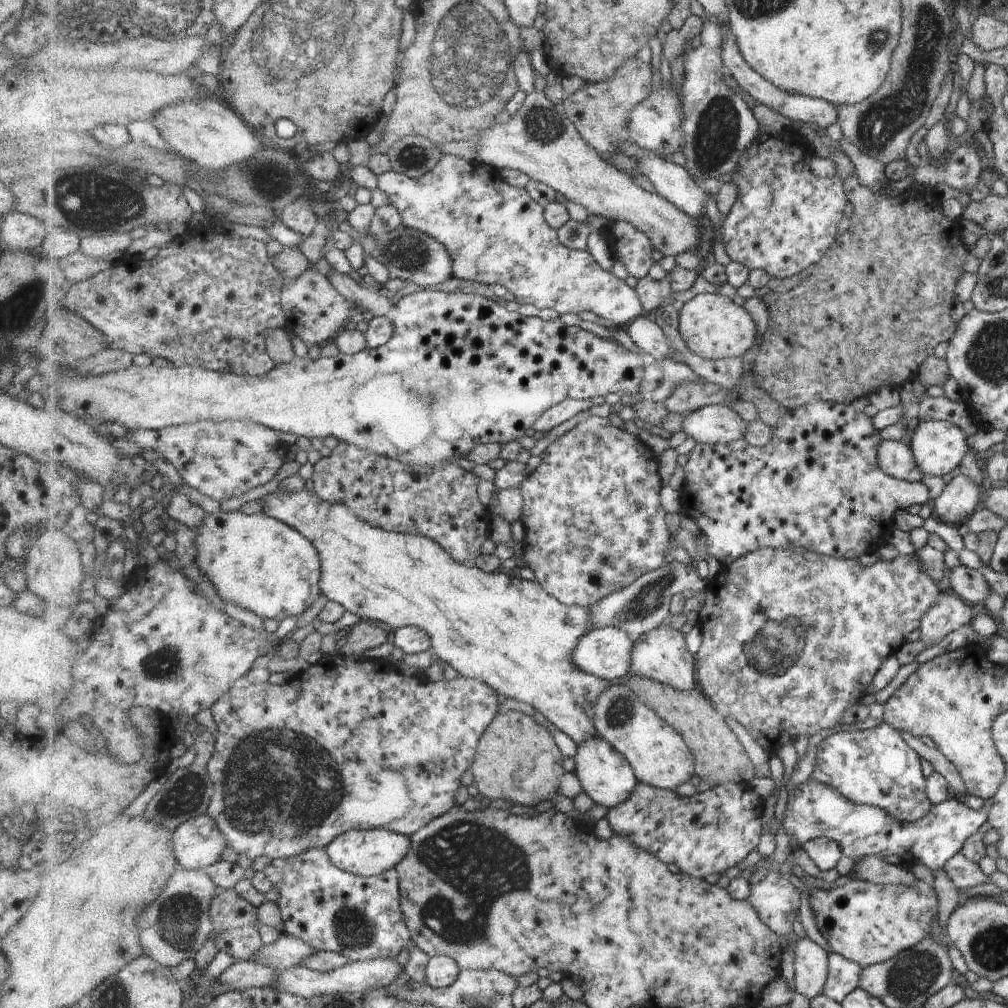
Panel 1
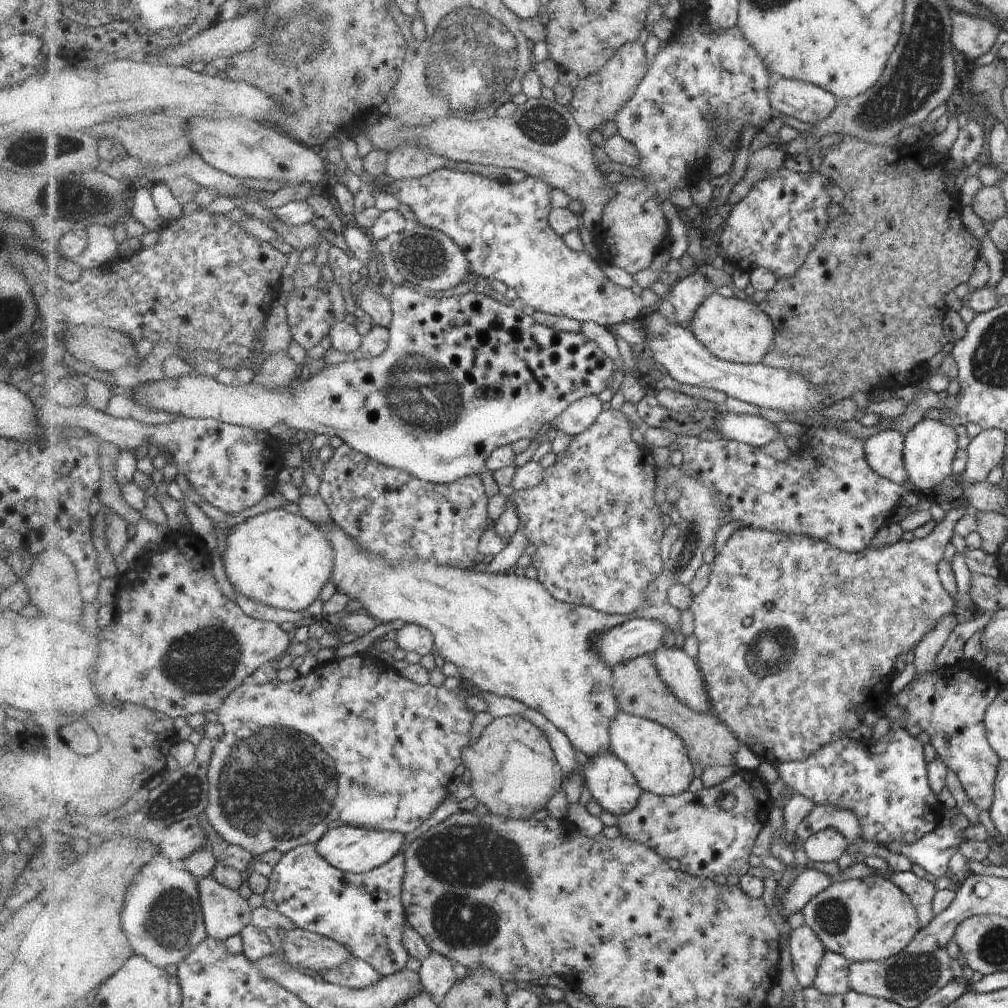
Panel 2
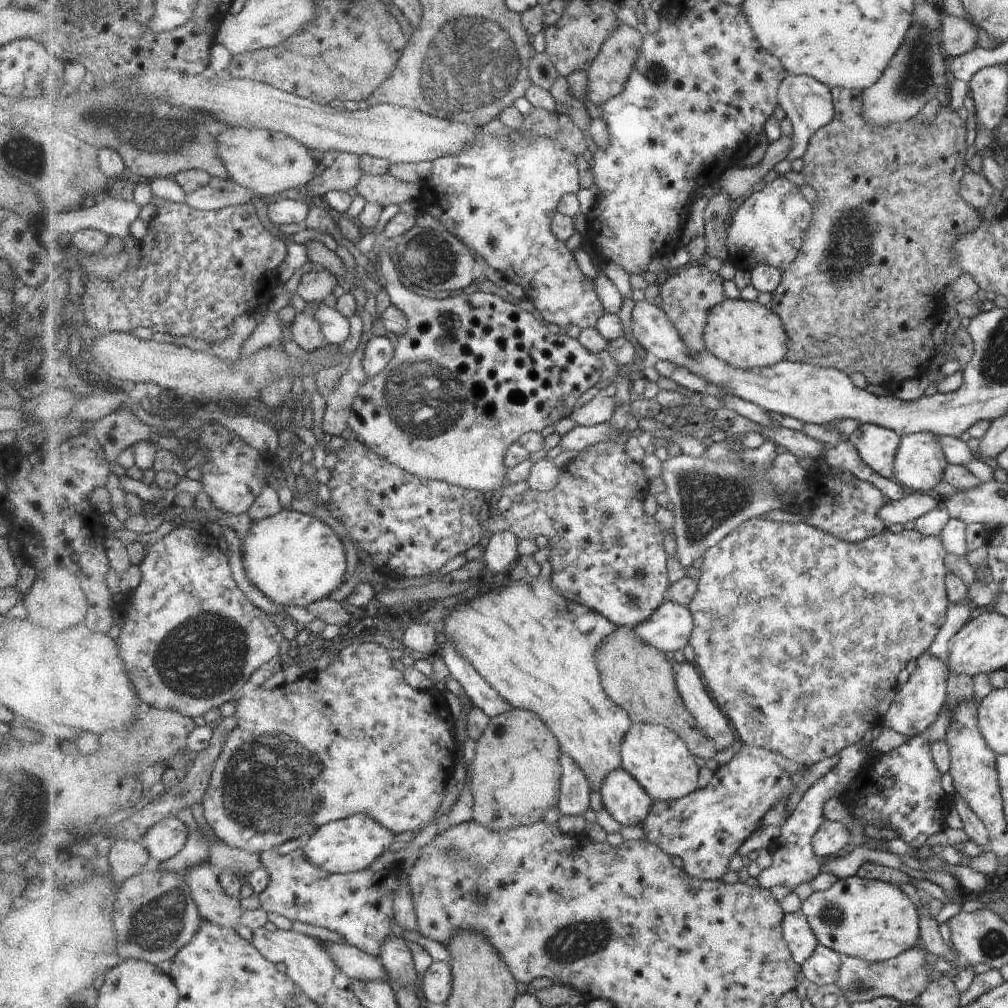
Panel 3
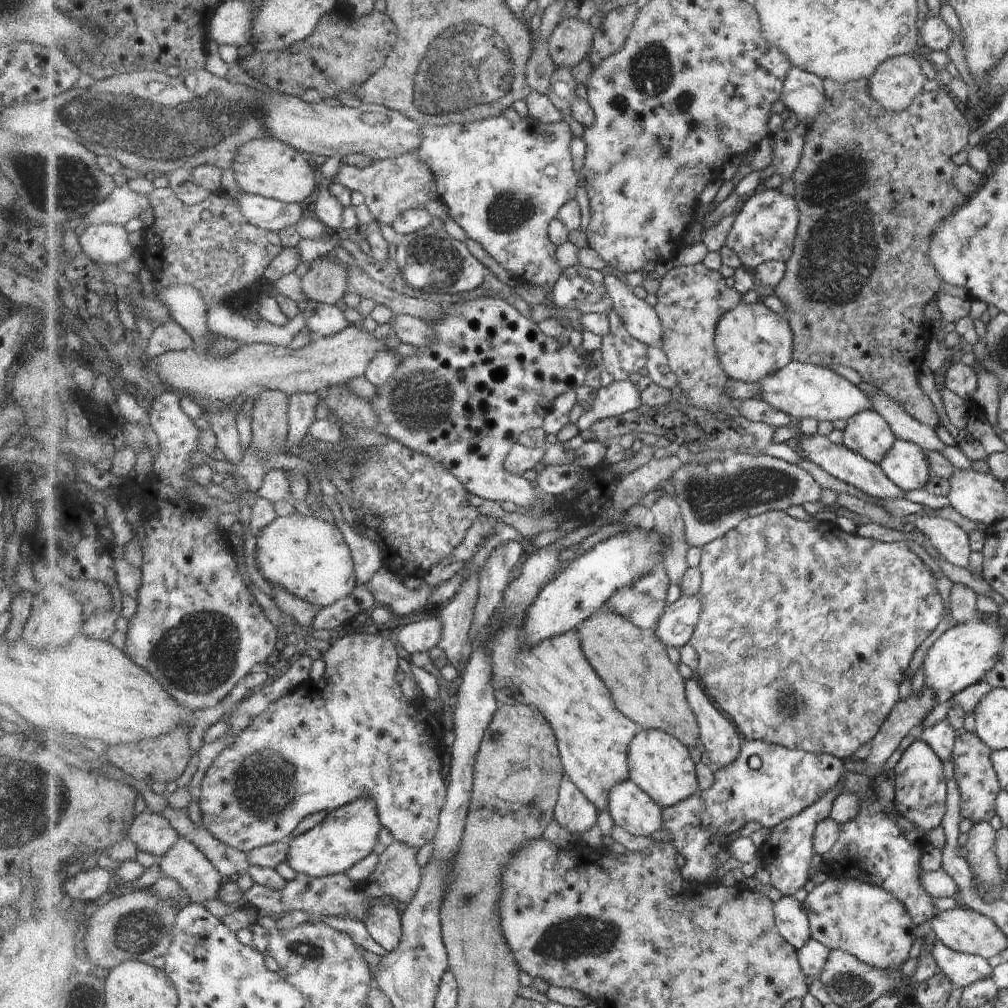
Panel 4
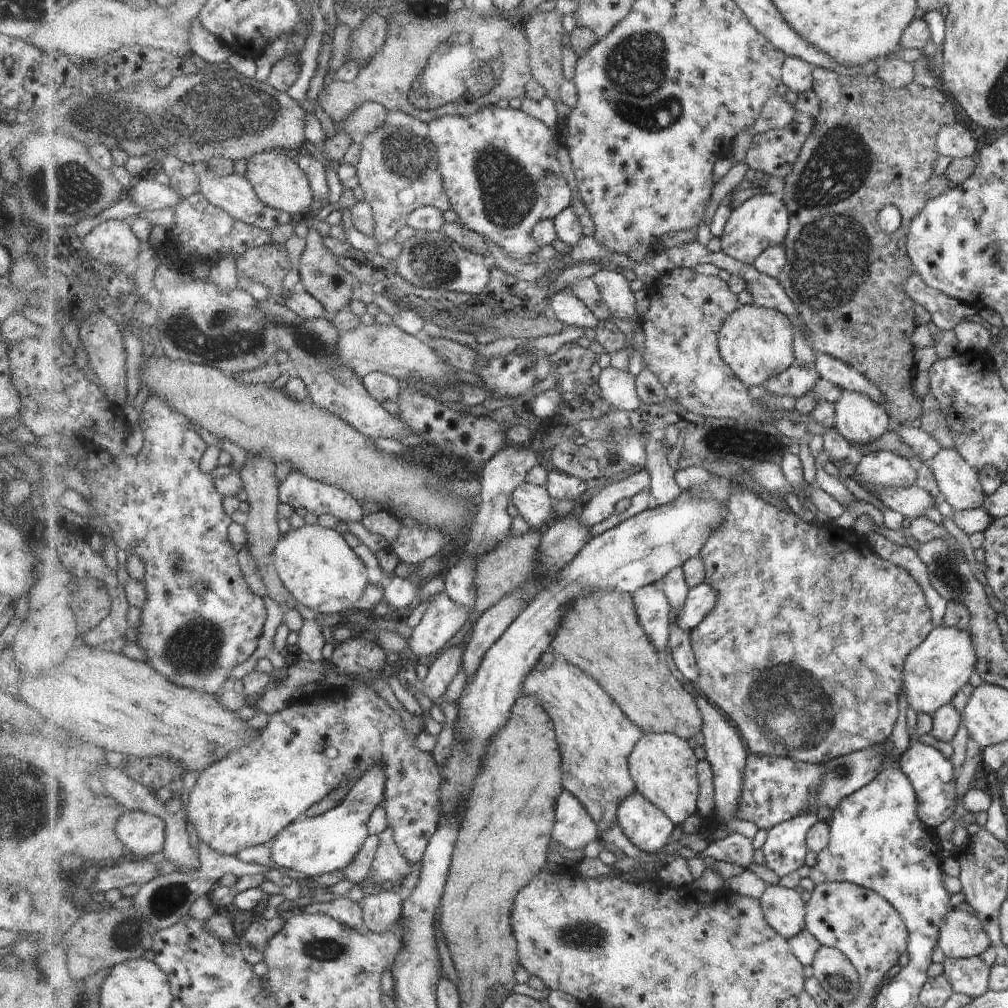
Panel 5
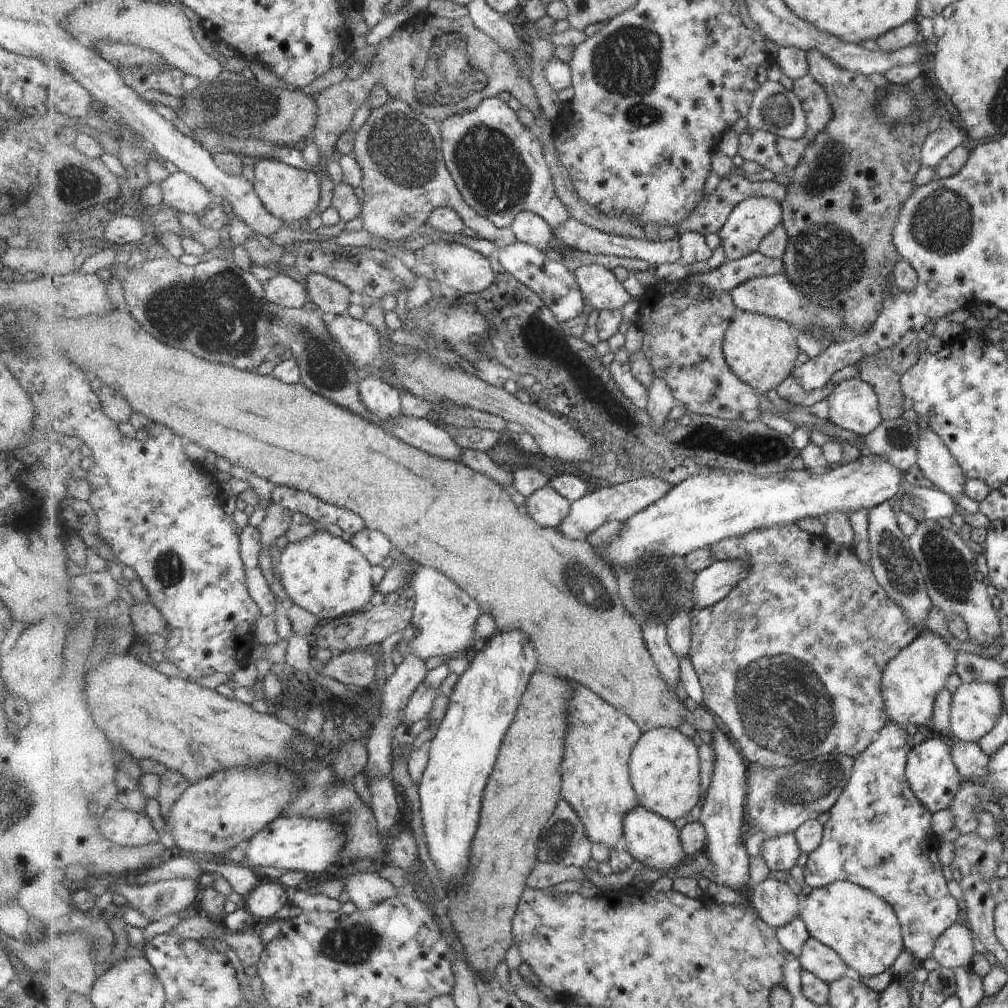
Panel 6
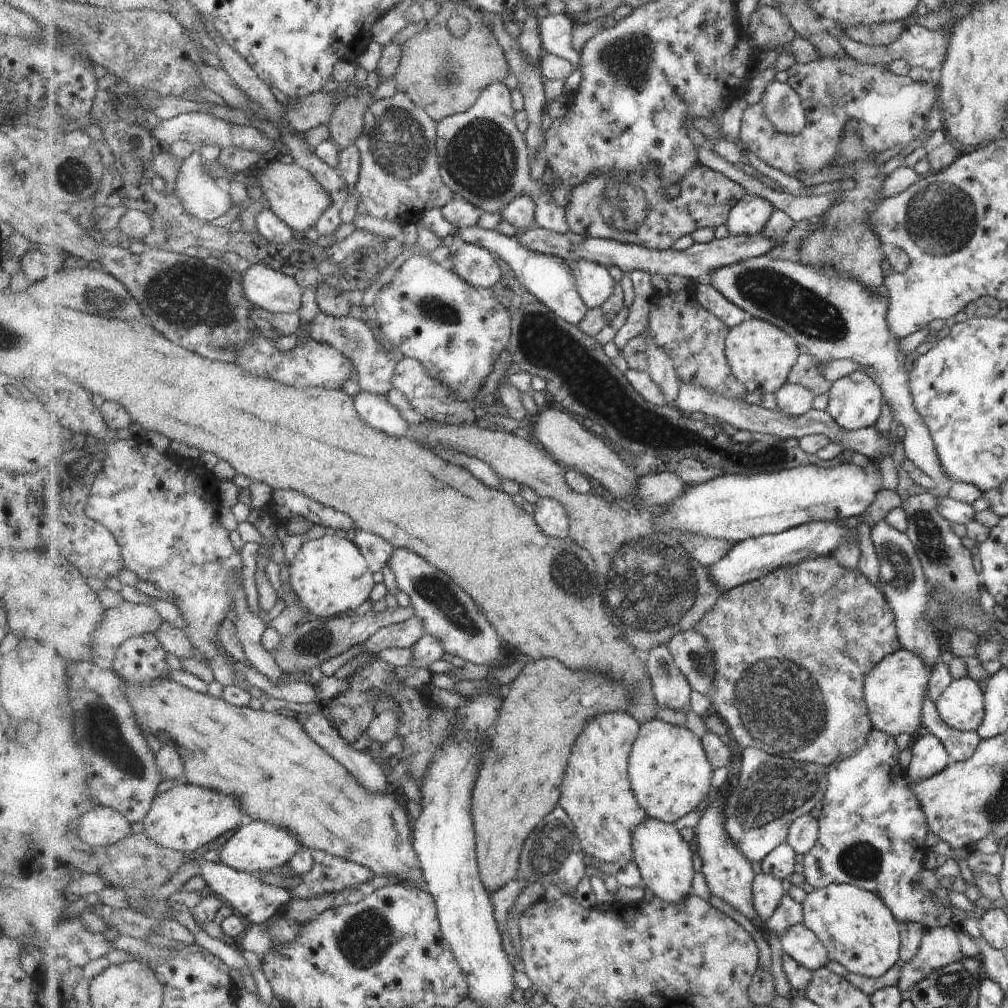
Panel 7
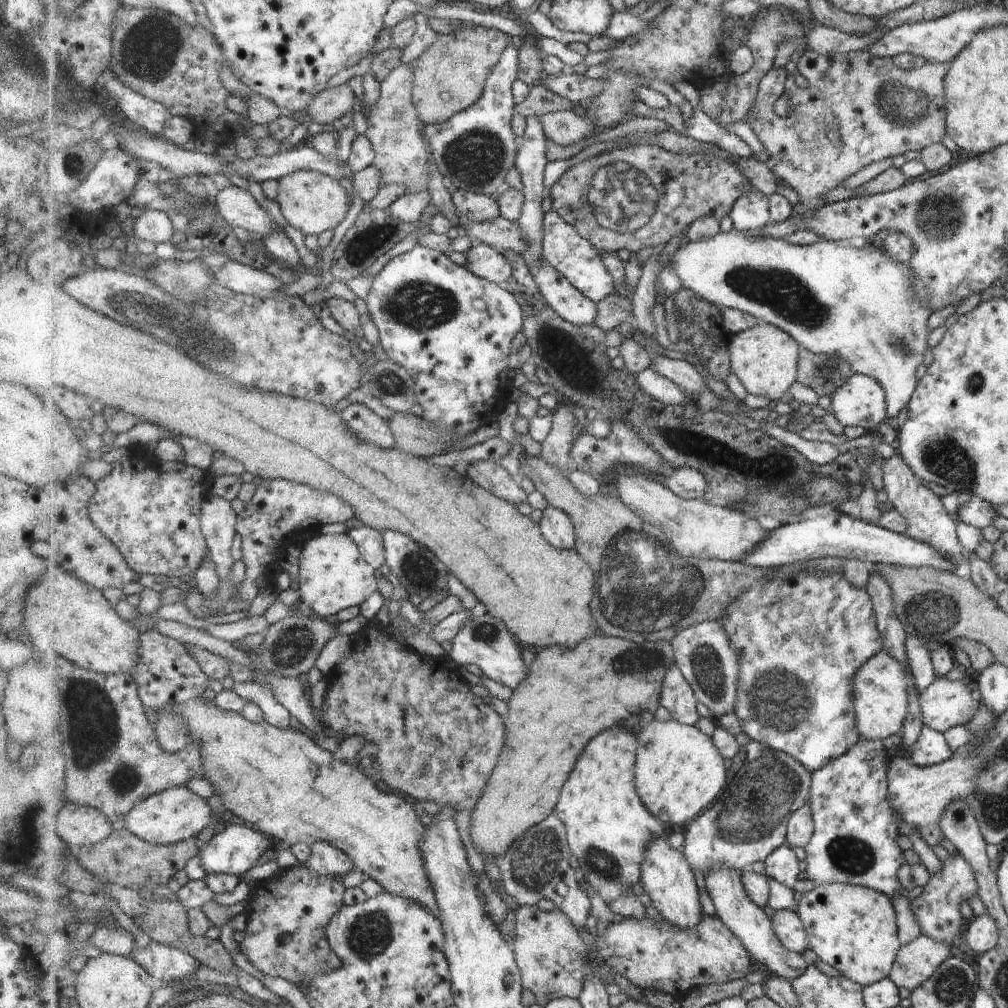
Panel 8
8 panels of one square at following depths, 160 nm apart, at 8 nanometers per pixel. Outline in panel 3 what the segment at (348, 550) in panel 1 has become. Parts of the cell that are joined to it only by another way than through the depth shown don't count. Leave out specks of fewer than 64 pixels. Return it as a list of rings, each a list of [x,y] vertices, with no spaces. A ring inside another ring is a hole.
[[[549,560],[541,566],[541,574],[530,581],[510,581],[508,585],[475,595],[461,604],[457,603],[440,622],[440,638],[450,639],[457,652],[515,708],[537,713],[559,739],[562,750],[572,756],[585,771],[592,790],[600,793],[605,777],[624,764],[620,748],[633,724],[629,714],[621,710],[621,706],[604,689],[598,665],[598,649],[615,634],[618,626],[601,613],[594,612],[596,625],[588,634],[583,634],[577,628],[575,618],[581,611],[586,613],[591,610],[567,600],[554,588],[553,567]]]

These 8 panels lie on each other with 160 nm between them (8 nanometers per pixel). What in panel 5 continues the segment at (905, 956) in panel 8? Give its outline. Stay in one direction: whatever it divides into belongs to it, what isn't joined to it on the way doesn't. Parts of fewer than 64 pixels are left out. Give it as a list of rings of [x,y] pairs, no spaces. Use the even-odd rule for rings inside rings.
[[[951,909],[938,926],[937,946],[943,956],[964,959],[979,956],[991,946],[975,915]]]

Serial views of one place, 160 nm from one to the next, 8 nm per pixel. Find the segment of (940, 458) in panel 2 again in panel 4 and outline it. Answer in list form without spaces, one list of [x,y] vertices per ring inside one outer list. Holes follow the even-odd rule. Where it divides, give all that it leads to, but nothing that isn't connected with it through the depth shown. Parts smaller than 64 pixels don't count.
[[[896,439],[877,466],[900,490],[915,490],[925,486],[929,473],[924,449],[915,443]]]

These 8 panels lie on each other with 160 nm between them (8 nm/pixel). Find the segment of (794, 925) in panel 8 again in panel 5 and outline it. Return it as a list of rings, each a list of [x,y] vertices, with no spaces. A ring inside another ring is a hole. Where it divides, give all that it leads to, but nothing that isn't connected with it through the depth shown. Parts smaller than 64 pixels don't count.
[[[822,946],[818,950],[812,971],[813,976],[839,1005],[849,1004],[860,992],[856,967],[835,947]]]

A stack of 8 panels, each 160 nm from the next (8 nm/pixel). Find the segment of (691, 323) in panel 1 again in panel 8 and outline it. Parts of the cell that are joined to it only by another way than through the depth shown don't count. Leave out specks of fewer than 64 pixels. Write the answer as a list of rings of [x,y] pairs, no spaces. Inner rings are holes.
[[[769,323],[737,333],[729,342],[732,372],[740,380],[748,394],[766,396],[769,400],[783,398],[793,383],[798,381],[800,343],[788,332]]]

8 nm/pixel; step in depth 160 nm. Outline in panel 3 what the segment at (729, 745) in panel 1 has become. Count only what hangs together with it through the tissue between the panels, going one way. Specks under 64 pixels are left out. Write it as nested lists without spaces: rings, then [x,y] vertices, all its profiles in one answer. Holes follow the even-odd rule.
[[[618,627],[615,634],[598,649],[602,685],[608,695],[633,718],[633,723],[666,726],[681,737],[694,756],[705,761],[715,758],[720,750],[689,712],[674,678],[676,674],[672,663],[671,660],[665,660],[664,652],[657,647],[641,642],[632,627]]]

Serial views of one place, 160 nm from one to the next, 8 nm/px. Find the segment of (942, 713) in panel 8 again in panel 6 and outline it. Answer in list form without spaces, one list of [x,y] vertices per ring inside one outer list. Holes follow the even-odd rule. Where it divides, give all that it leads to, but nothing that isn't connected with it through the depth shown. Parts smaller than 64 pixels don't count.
[[[962,682],[951,694],[950,735],[964,743],[976,743],[995,726],[997,717],[1005,710],[999,684]]]

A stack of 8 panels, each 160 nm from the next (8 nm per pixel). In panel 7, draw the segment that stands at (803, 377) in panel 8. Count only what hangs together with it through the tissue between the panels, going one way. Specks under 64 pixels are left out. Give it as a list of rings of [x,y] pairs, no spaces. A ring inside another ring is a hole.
[[[800,354],[797,364],[789,375],[788,382],[794,385],[803,385],[813,392],[815,396],[828,394],[834,387],[834,382],[827,380],[818,371],[819,360],[811,358],[811,354]]]

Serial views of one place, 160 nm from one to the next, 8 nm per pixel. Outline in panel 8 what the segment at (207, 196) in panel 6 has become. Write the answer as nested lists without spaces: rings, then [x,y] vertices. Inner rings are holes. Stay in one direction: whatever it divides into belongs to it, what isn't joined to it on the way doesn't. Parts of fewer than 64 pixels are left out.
[[[230,185],[218,191],[213,200],[218,214],[234,227],[259,234],[262,239],[279,229],[248,190]]]

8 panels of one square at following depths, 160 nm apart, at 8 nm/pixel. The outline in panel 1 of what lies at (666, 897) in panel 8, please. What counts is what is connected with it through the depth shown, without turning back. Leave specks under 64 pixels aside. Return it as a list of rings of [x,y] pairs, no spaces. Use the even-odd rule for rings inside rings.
[[[601,736],[591,737],[578,745],[576,755],[573,758],[575,762],[573,772],[582,782],[584,792],[596,804],[606,806],[609,810],[628,801],[640,782],[625,755]]]

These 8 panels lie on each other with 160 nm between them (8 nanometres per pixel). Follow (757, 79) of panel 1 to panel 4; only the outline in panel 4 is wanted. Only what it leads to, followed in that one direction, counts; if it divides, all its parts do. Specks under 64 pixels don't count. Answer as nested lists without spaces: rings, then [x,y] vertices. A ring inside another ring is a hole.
[[[792,65],[784,84],[781,100],[784,106],[809,128],[826,103],[824,80],[812,72]]]

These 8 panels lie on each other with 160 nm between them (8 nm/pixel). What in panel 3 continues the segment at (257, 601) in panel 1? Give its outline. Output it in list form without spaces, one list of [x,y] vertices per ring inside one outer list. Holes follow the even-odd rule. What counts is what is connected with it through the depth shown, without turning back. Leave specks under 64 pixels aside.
[[[284,508],[275,516],[252,521],[240,549],[242,568],[248,582],[281,607],[292,605],[307,609],[314,602],[326,599],[331,592],[335,592],[342,586],[343,576],[347,572],[347,553],[344,541],[333,530],[333,527],[313,515],[291,509]]]

